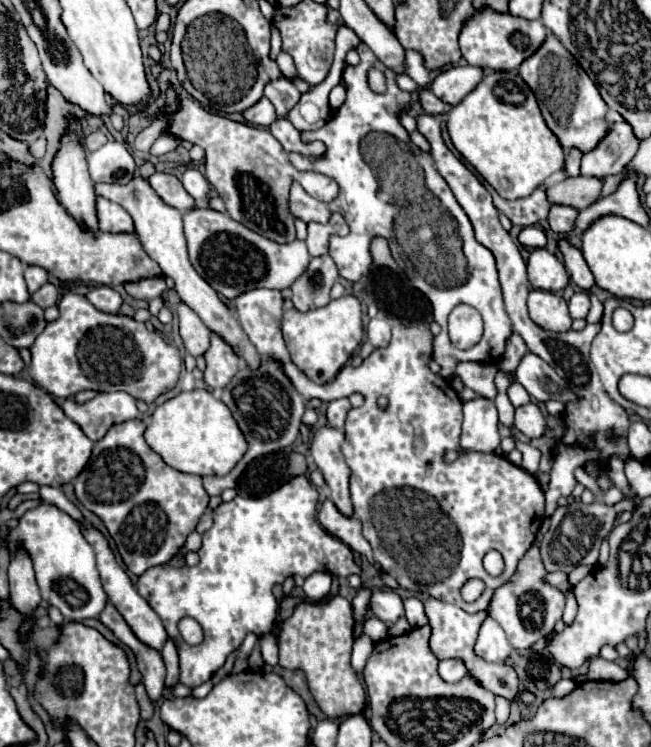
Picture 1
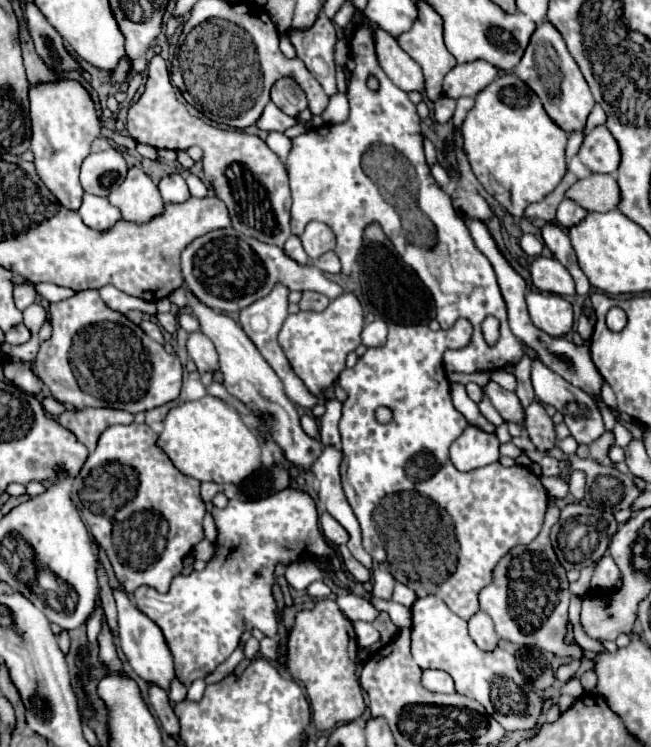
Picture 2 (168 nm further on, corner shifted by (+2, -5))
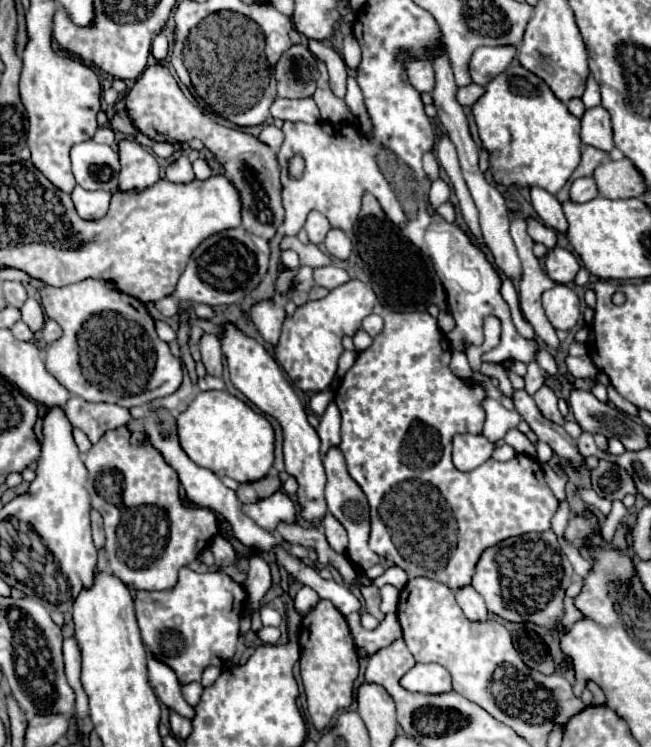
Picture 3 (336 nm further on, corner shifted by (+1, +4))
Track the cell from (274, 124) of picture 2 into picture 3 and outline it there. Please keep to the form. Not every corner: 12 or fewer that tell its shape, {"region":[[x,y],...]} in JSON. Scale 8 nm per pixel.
{"region":[[313,97],[275,99],[271,117],[319,123]]}

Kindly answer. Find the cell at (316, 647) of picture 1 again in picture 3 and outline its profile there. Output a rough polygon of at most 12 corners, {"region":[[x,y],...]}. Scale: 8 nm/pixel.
{"region":[[319,601],[299,647],[307,717],[351,705],[359,659],[345,617]]}

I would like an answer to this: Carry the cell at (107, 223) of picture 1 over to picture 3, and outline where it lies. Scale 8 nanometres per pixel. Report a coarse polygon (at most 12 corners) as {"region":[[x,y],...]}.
{"region":[[79,185],[71,199],[81,219],[101,219],[111,193],[85,191]]}

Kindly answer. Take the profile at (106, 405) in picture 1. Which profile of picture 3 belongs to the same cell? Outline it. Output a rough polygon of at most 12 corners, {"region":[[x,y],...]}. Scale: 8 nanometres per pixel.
{"region":[[71,397],[63,409],[71,425],[97,443],[127,425],[131,413],[109,403]]}

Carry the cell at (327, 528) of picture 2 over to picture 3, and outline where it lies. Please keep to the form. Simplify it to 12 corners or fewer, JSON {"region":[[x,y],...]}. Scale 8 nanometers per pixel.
{"region":[[331,513],[323,519],[327,543],[345,553],[347,531]]}

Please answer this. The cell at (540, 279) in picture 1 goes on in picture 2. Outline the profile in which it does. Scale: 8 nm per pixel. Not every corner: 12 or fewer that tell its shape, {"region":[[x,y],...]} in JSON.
{"region":[[556,258],[530,264],[532,284],[542,292],[576,294],[570,272]]}

